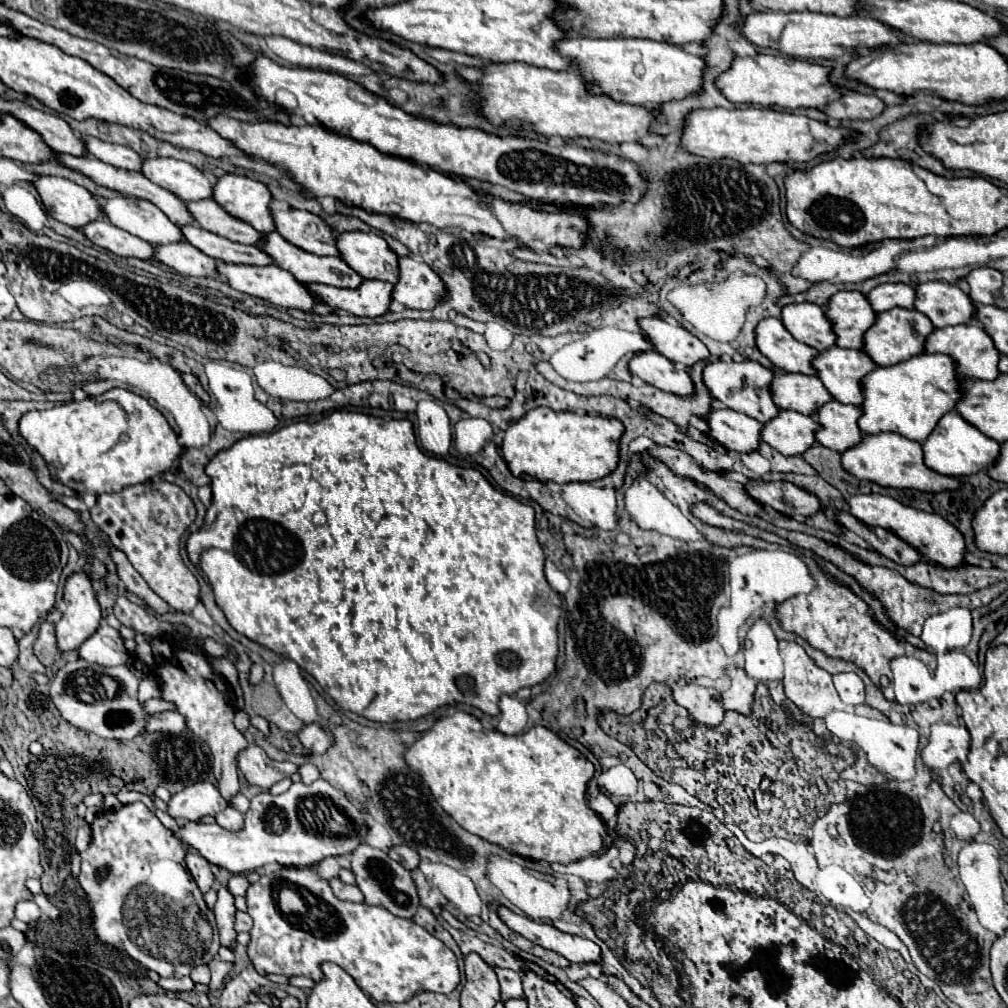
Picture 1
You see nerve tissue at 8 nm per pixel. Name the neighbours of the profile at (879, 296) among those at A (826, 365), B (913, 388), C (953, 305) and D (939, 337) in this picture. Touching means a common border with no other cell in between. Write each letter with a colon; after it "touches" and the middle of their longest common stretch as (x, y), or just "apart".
A: apart
B: apart
C: touches (914, 296)
D: apart

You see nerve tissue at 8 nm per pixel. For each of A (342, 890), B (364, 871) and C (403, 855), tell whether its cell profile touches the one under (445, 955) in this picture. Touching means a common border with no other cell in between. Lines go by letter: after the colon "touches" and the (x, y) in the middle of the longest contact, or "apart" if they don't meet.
A: touches (341, 898)
B: touches (387, 910)
C: apart

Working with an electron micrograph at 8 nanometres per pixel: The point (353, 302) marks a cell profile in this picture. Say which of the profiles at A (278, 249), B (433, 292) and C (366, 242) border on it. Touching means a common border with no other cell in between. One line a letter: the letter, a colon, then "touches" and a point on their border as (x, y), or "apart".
A: touches (336, 285)
B: touches (391, 291)
C: touches (379, 279)

